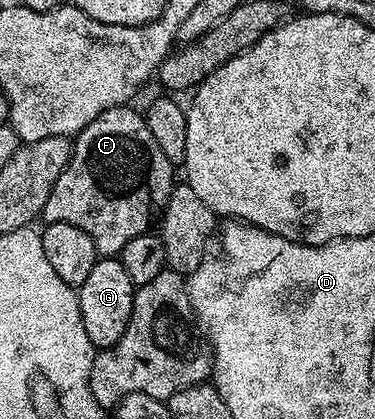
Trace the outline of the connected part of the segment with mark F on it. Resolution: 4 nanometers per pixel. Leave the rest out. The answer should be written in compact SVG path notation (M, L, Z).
M133 106L113 107L96 121L92 121L84 130L79 131L72 143L70 160L60 173L60 181L52 185L52 193L48 193L48 201L40 216L43 224L67 223L76 225L76 229L84 229L88 237L92 237L94 248L99 256L121 256L124 245L132 241L132 237L140 237L151 230L150 222L165 207L172 189L176 186L174 179L175 164L164 157L160 145L152 138L141 110L133 111Z

